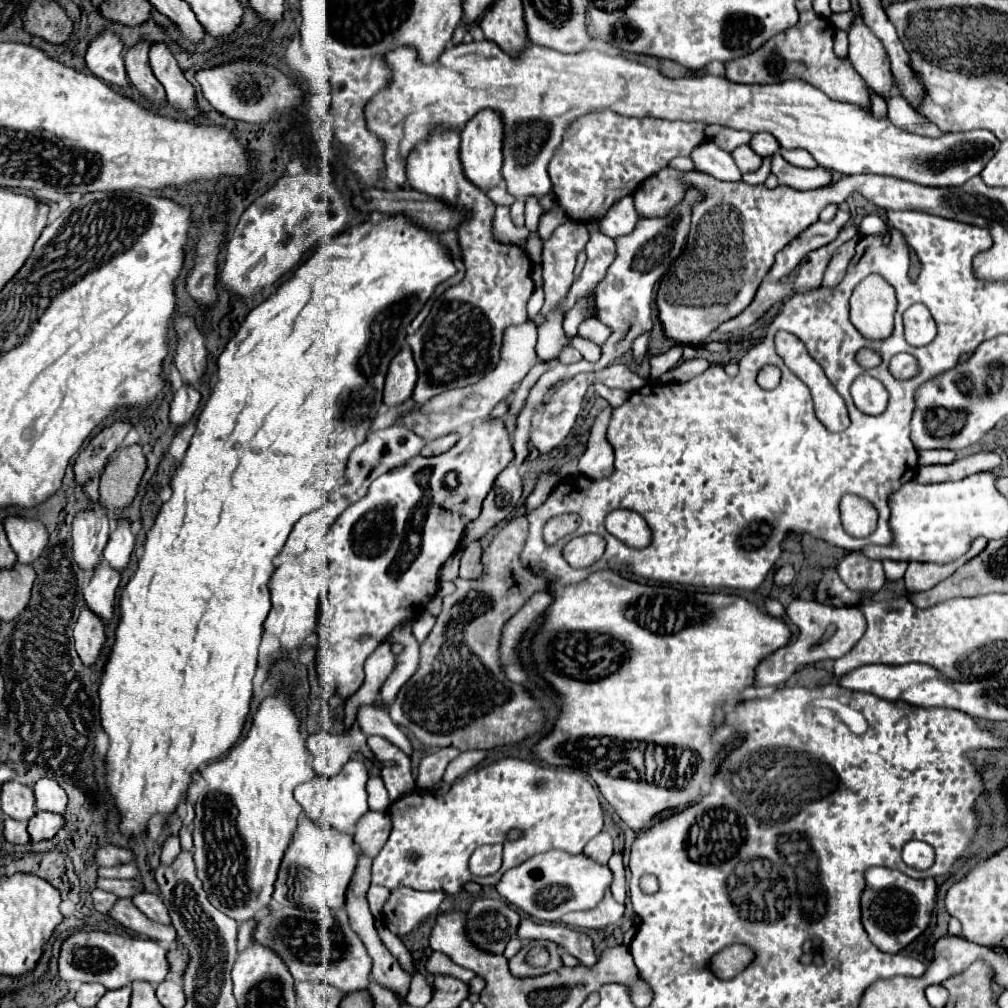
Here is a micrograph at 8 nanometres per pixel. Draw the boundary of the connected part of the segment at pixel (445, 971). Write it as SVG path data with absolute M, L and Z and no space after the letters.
M432 953L432 955L428 957L428 961L426 961L426 971L428 971L430 975L434 975L434 977L436 977L436 975L450 975L450 977L456 977L456 979L460 979L460 981L464 981L464 983L468 983L472 977L476 977L474 971L456 965L456 963L454 963L448 955L444 955L444 953Z

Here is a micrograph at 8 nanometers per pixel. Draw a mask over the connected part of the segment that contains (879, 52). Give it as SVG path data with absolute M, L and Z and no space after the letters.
M856 17L852 29L848 31L848 39L848 57L852 61L852 67L862 75L866 85L876 95L880 95L882 99L890 99L894 89L894 77L882 43L872 35L872 31L862 23L860 17Z

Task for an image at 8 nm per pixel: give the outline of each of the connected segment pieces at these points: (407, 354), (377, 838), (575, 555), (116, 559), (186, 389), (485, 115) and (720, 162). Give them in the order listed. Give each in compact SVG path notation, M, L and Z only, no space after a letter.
M406 345L400 349L400 353L392 359L388 373L386 373L386 385L384 385L384 405L396 407L412 397L412 389L416 385L416 365L412 359L412 349Z
M368 811L360 823L356 823L354 843L358 843L358 853L374 859L376 853L386 845L390 837L390 817L386 811Z
M582 535L564 547L564 557L572 567L588 567L604 555L604 539L598 535Z
M120 517L108 537L108 545L104 547L104 561L114 569L122 571L128 565L132 547L134 547L134 535L130 531L130 519Z
M182 385L174 391L170 401L170 421L176 425L184 425L192 419L194 411L198 409L200 393L192 385Z
M486 109L480 111L474 119L466 123L466 127L460 133L460 161L464 175L482 191L490 191L492 187L498 187L502 181L500 167L502 167L502 121L500 117Z
M704 141L692 153L690 159L698 171L704 171L720 181L740 181L740 171L732 161L732 155L718 149L714 143Z

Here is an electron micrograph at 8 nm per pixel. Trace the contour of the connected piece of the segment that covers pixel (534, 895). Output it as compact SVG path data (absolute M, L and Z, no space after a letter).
M546 851L530 857L522 865L504 873L500 883L496 885L496 891L506 901L510 901L512 905L516 905L534 919L560 921L560 917L570 911L584 911L596 907L610 881L612 871L604 865L594 863L584 853L570 855L564 851Z

